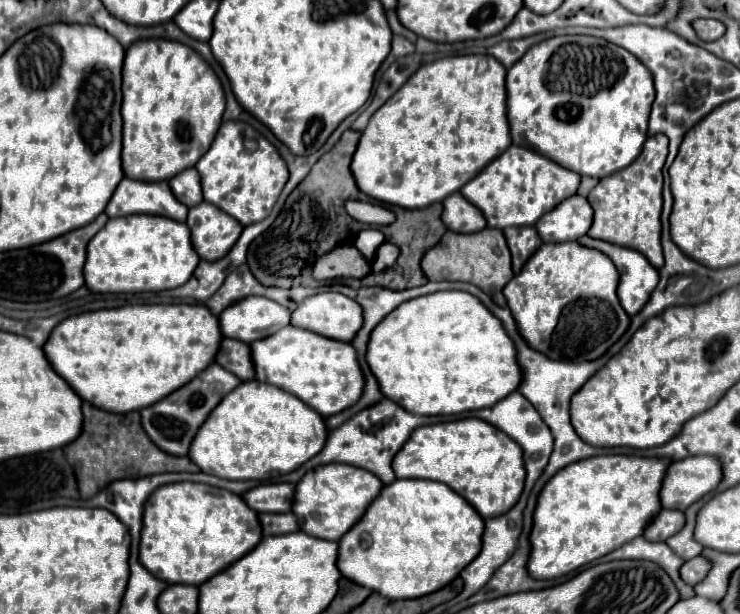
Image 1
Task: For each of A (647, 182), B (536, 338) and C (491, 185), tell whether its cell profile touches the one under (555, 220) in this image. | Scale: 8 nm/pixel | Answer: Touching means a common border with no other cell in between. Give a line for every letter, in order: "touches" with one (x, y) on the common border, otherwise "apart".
A: touches (592, 214)
B: touches (559, 242)
C: touches (555, 207)

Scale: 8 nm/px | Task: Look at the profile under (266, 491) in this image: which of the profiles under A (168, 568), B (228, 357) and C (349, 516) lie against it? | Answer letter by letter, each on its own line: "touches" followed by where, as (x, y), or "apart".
A: touches (248, 505)
B: apart
C: touches (292, 498)

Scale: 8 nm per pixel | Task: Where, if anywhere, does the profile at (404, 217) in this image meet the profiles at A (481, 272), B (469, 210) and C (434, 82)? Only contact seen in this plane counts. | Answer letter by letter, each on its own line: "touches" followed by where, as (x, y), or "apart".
A: touches (423, 255)
B: touches (440, 216)
C: touches (414, 209)

